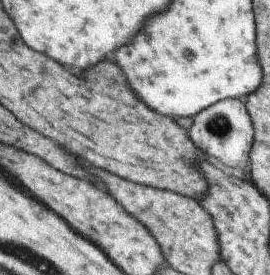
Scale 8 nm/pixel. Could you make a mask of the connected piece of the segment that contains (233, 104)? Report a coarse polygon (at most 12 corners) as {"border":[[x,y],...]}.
{"border":[[222,99],[192,117],[204,155],[250,164],[254,122],[245,100]]}

